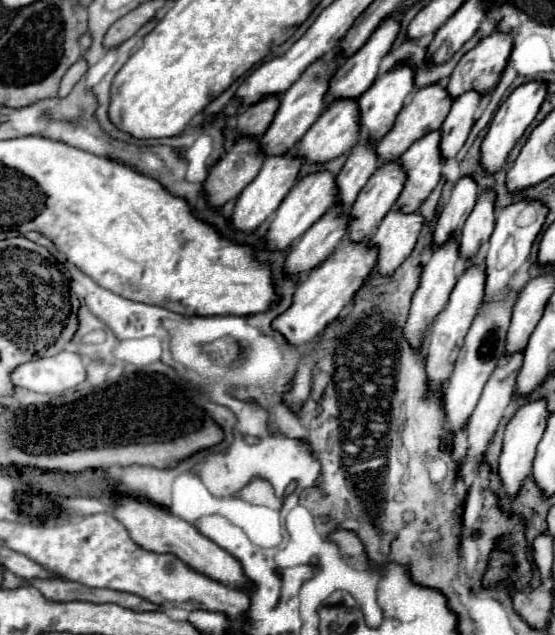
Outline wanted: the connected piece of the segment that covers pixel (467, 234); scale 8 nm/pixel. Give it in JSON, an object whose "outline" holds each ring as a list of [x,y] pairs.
{"outline":[[[482,192],[474,210],[470,212],[458,242],[458,252],[462,258],[474,258],[482,248],[482,244],[488,242],[490,232],[494,230],[494,220],[496,220],[494,198],[496,198],[494,192]]]}

